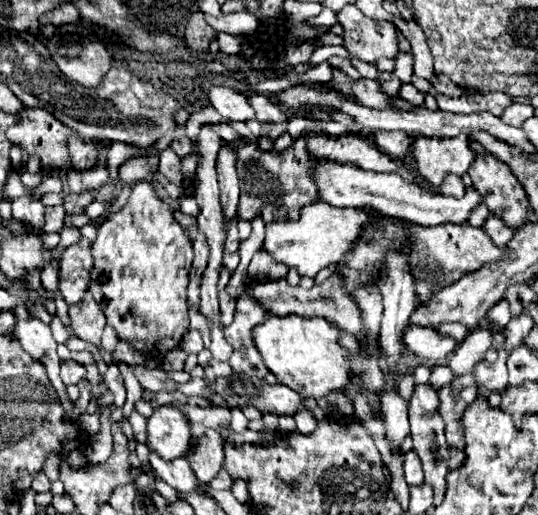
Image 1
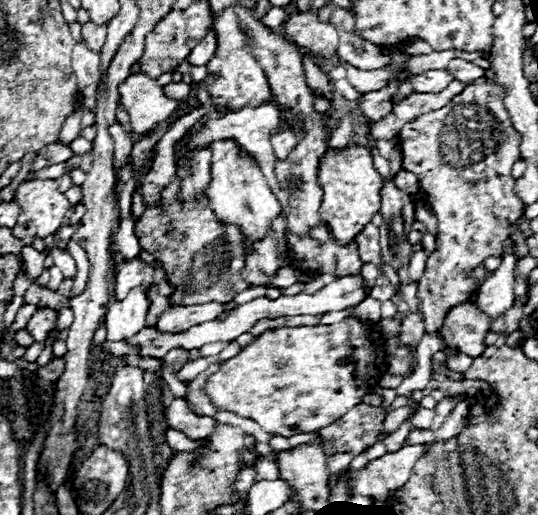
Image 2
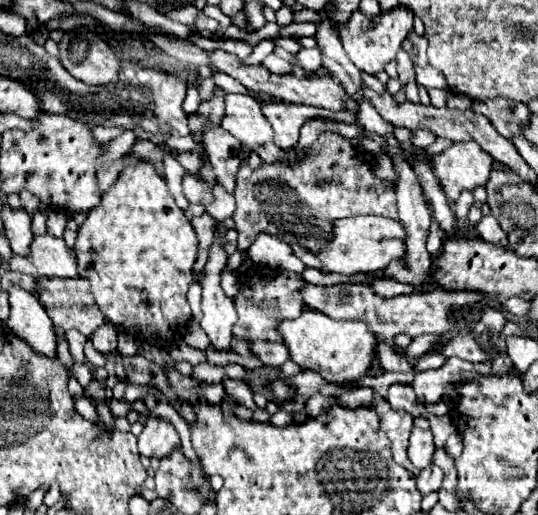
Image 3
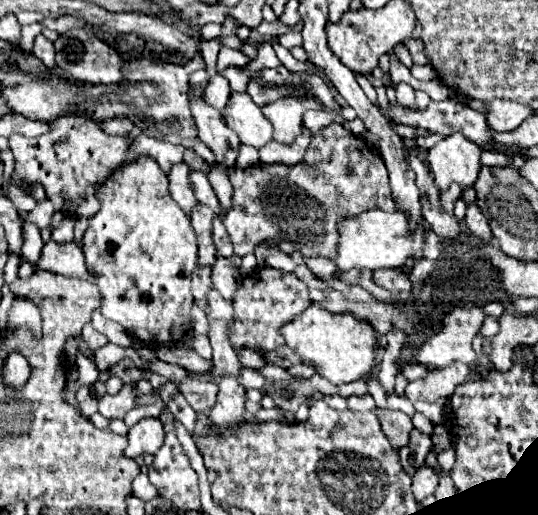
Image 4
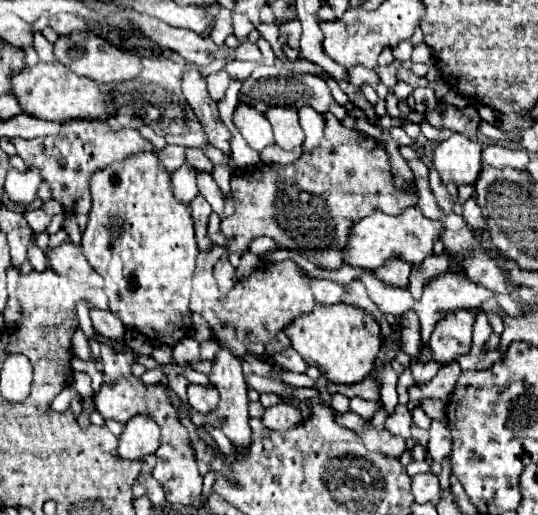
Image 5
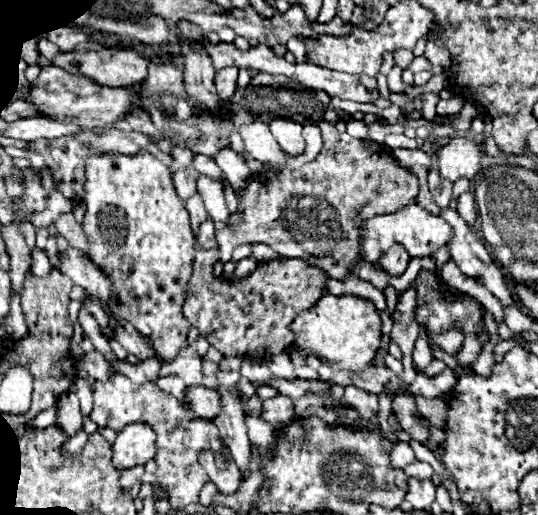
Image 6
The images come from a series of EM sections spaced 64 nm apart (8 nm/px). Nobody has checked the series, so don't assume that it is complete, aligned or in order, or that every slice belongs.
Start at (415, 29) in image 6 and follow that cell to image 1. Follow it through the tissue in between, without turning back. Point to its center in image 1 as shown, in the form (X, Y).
(366, 39)

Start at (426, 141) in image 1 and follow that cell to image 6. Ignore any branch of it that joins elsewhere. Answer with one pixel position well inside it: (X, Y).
(460, 158)

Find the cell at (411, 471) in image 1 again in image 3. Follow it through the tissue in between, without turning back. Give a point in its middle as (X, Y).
(421, 446)

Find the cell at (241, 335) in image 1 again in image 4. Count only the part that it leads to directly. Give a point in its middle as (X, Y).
(271, 299)

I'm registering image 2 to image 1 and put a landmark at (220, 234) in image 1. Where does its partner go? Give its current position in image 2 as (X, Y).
(258, 306)

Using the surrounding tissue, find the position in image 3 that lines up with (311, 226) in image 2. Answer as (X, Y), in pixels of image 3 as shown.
(294, 300)

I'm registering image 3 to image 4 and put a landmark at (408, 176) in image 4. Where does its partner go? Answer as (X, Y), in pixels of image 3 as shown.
(416, 183)

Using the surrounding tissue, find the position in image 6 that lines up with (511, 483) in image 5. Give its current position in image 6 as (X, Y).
(513, 490)

